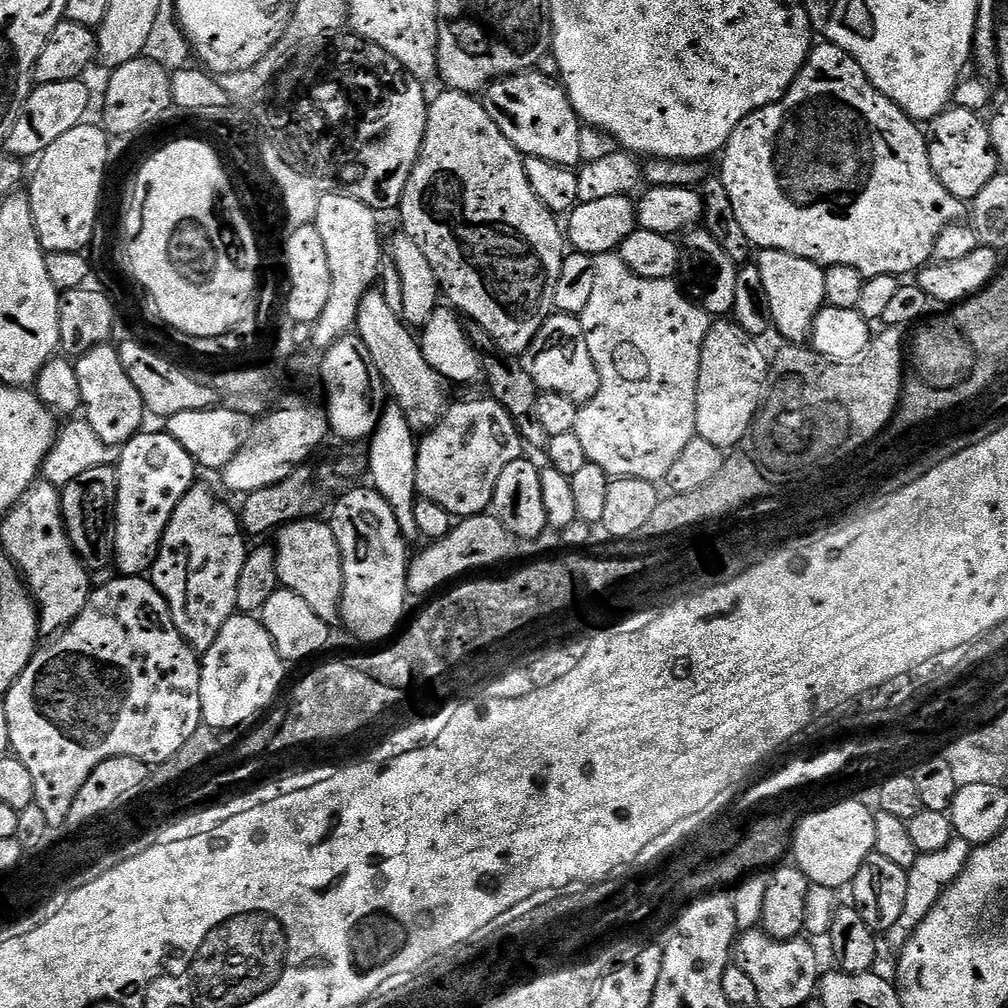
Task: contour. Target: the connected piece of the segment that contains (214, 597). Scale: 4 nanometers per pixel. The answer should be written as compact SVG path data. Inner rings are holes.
M193 486L178 502L164 531L156 561L152 563L150 579L158 594L166 598L174 626L178 626L178 634L182 634L195 652L203 654L214 646L214 638L218 638L222 626L226 626L231 616L237 615L238 574L242 574L250 544L241 529L237 513L233 509L231 512L210 489L200 487Z

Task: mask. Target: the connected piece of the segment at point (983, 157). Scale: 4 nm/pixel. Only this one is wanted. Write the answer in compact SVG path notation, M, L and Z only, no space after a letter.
M952 106L927 121L926 128L927 167L935 174L941 189L947 192L951 199L971 202L978 190L982 190L982 186L986 186L986 182L990 182L990 178L994 178L998 171L996 155L989 140L988 125L982 119L981 113Z

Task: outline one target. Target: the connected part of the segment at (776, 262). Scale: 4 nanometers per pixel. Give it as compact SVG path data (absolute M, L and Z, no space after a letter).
M766 248L754 260L756 269L762 274L764 301L768 304L768 315L788 342L804 342L812 335L812 323L816 315L825 307L824 268L806 258L779 252L777 248Z

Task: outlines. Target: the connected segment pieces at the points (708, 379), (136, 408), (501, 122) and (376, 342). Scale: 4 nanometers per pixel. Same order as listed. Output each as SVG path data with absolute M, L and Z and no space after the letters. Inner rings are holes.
M735 322L713 323L702 342L696 387L696 435L714 442L721 450L732 450L728 448L749 435L764 399L770 360L756 344L759 343Z
M111 343L91 348L75 361L80 387L83 419L90 422L94 434L107 444L123 446L125 442L145 427L146 409L138 386L130 382L120 361L120 353Z
M540 70L503 76L484 89L482 103L494 126L498 126L500 133L519 150L521 156L542 158L563 168L575 169L581 163L582 124L568 104L563 87L555 79L552 80L547 80Z
M369 290L360 299L354 332L364 343L364 351L372 361L382 384L384 379L383 387L387 389L390 396L392 391L391 399L402 410L413 433L427 433L428 429L434 427L444 415L446 399L444 400L444 392L440 389L442 377L434 371L430 362L426 362L420 349L420 341L414 335L413 329L402 322L397 312L390 310L383 292Z

